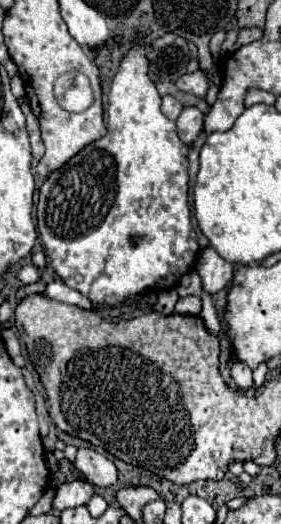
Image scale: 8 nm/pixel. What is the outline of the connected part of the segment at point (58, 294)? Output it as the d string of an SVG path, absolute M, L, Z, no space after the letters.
M54 280L46 286L46 292L44 292L48 298L52 300L60 300L60 302L66 302L66 304L74 304L74 306L80 306L80 308L86 308L86 310L92 310L96 308L88 298L84 298L80 292L68 288L62 280Z

